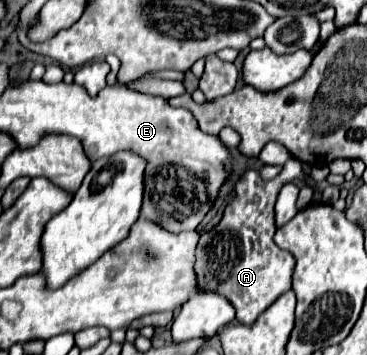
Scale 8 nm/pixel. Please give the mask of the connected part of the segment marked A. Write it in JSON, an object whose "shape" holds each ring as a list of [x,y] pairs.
{"shape":[[[289,159],[277,179],[265,181],[257,171],[245,171],[235,185],[235,199],[227,205],[221,223],[209,233],[201,235],[197,247],[199,287],[223,293],[237,309],[241,323],[253,323],[271,303],[291,289],[291,275],[295,271],[295,257],[275,245],[275,199],[279,189],[293,181],[303,179],[299,159]]]}

